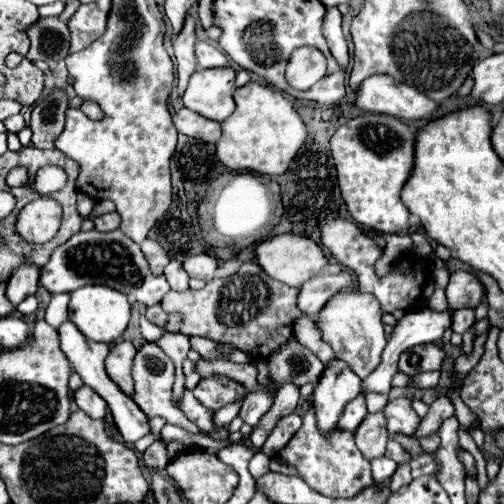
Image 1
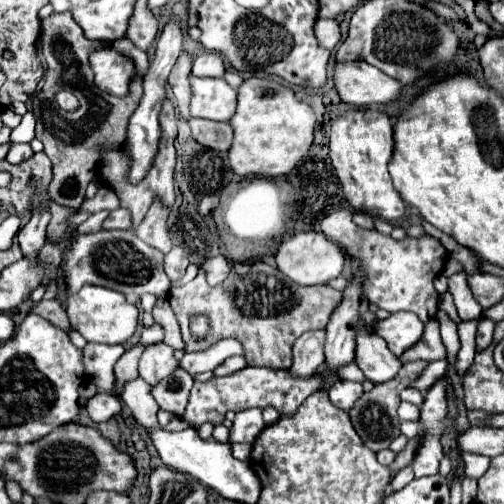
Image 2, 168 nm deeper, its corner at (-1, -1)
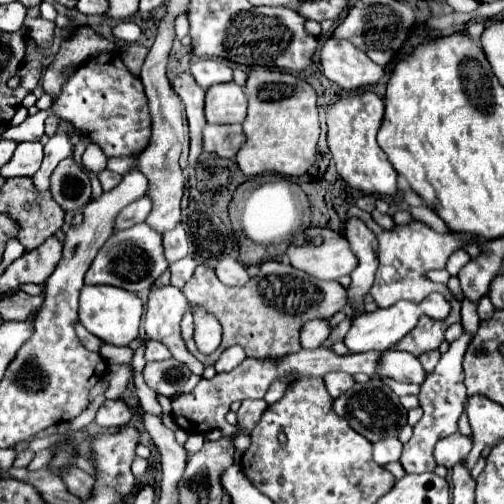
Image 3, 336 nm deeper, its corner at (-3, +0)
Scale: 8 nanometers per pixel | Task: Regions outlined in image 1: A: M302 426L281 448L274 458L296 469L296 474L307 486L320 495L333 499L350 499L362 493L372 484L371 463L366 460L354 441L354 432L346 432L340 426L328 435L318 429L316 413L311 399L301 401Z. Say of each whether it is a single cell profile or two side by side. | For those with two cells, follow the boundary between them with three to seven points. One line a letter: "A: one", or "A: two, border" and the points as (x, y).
A: one

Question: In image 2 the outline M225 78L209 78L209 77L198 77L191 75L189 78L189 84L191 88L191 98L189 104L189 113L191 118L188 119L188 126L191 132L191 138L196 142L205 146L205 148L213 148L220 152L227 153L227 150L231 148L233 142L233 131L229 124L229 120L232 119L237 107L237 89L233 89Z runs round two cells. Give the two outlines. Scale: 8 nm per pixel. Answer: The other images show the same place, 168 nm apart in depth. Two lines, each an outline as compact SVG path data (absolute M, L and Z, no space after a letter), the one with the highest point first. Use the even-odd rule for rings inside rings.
M191 75L191 117L220 122L232 119L237 107L237 89L233 89L224 79Z
M189 118L188 126L191 138L205 146L220 152L227 153L233 142L233 131L229 122Z

